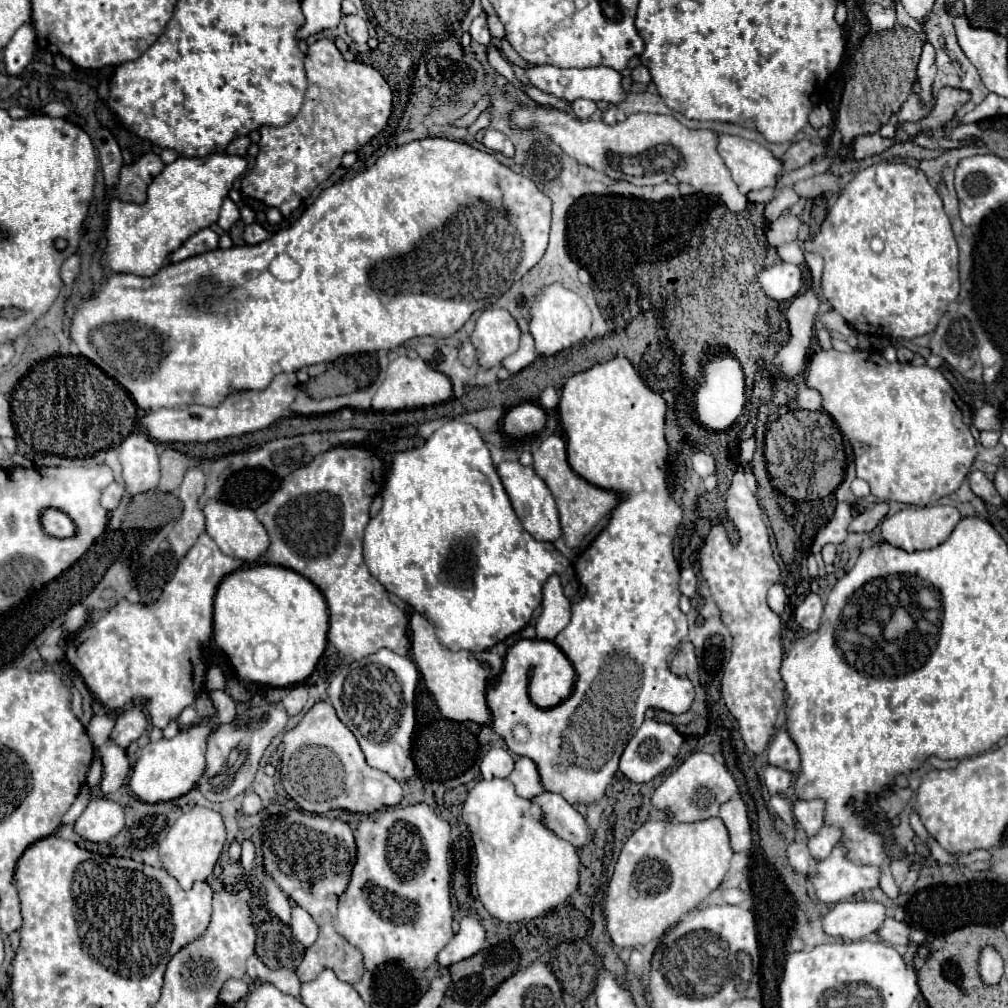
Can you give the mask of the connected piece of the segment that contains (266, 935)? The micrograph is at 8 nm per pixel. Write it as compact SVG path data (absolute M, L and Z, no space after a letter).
M271 919L259 925L257 929L257 957L269 967L269 969L297 969L297 965L303 959L305 947L291 935L291 927Z

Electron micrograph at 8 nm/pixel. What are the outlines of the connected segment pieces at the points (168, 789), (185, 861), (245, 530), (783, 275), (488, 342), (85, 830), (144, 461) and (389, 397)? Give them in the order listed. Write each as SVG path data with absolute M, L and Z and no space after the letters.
M205 719L199 725L193 725L185 731L179 731L173 739L161 739L157 743L147 743L141 749L141 755L131 769L129 775L129 789L131 793L145 801L145 803L159 803L159 801L171 801L195 787L199 781L199 775L203 775L205 759L203 759L203 739L207 739L207 731L215 727L213 719Z
M193 807L185 815L181 815L175 825L169 829L165 841L159 847L163 869L173 875L183 889L189 889L195 881L205 881L225 847L225 821L221 813L207 807Z
M207 499L203 505L203 515L207 525L207 535L217 543L217 547L225 555L243 559L245 563L255 563L257 557L269 547L269 535L251 509L237 509L217 499Z
M781 261L771 267L763 267L757 273L755 281L765 291L767 297L775 301L789 301L799 293L803 285L803 273L797 265Z
M487 307L471 333L477 347L477 365L491 369L517 351L521 329L507 309Z
M93 797L87 805L87 809L81 813L81 817L75 821L75 833L81 835L87 841L93 843L105 843L111 837L115 837L125 823L123 809L105 799L105 797Z
M143 431L129 435L121 445L119 445L119 463L121 463L121 477L123 485L127 485L129 495L137 493L147 493L157 487L159 483L159 455L157 455L157 445L143 435Z
M401 355L389 363L387 377L385 377L383 385L379 387L379 391L375 393L375 397L371 401L371 409L391 413L391 411L403 411L403 409L429 407L429 405L445 403L445 397L449 397L449 393L451 393L451 381L443 373L429 367L429 363L421 357L409 359L407 355Z

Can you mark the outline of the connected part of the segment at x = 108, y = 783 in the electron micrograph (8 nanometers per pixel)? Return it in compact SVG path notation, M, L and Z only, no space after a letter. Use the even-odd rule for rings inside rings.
M99 753L103 761L103 779L101 779L101 793L109 795L117 791L127 775L129 775L129 761L125 753Z

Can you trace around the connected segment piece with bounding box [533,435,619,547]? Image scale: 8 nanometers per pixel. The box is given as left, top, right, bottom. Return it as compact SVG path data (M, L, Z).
M551 435L545 441L541 441L533 449L533 469L535 473L547 483L551 489L557 509L559 509L559 519L561 519L561 529L563 529L563 539L567 547L579 547L583 537L597 525L597 521L605 515L609 515L615 505L619 503L617 493L599 489L585 479L581 479L567 463L567 453L565 453L565 441L559 435Z

